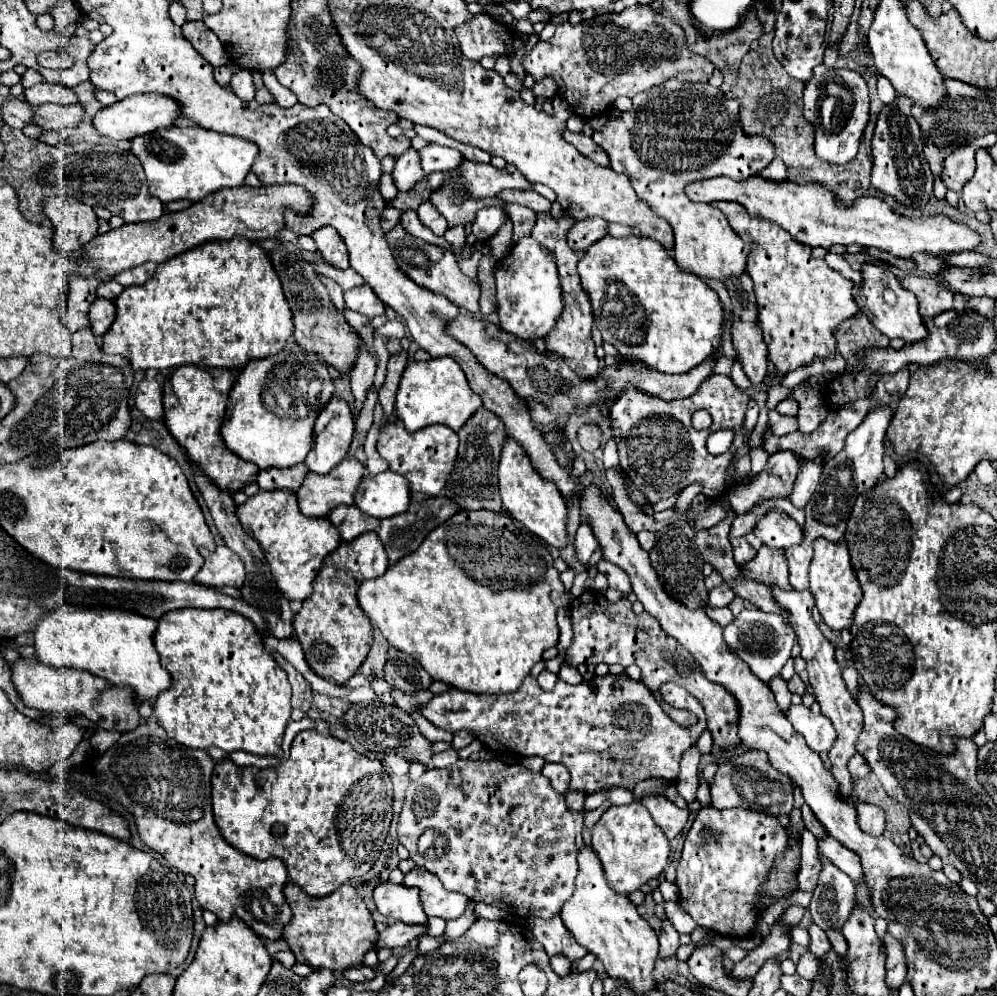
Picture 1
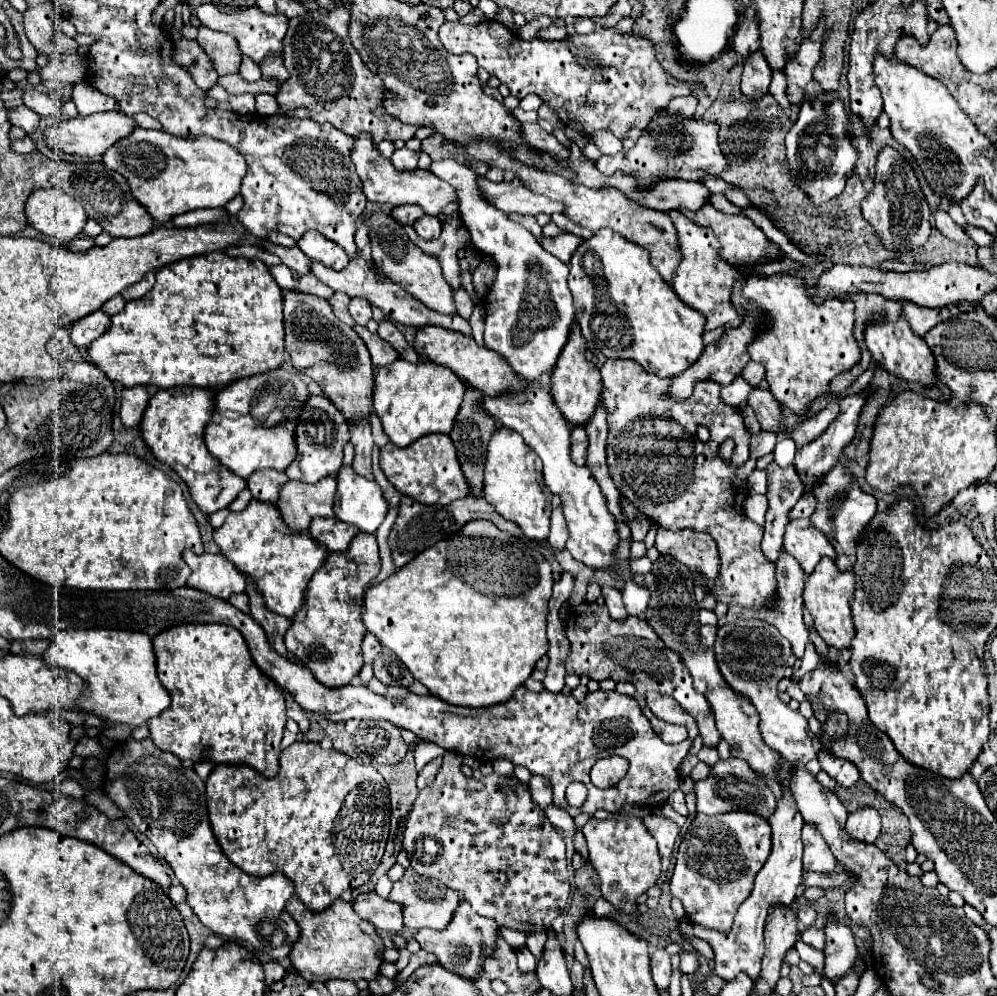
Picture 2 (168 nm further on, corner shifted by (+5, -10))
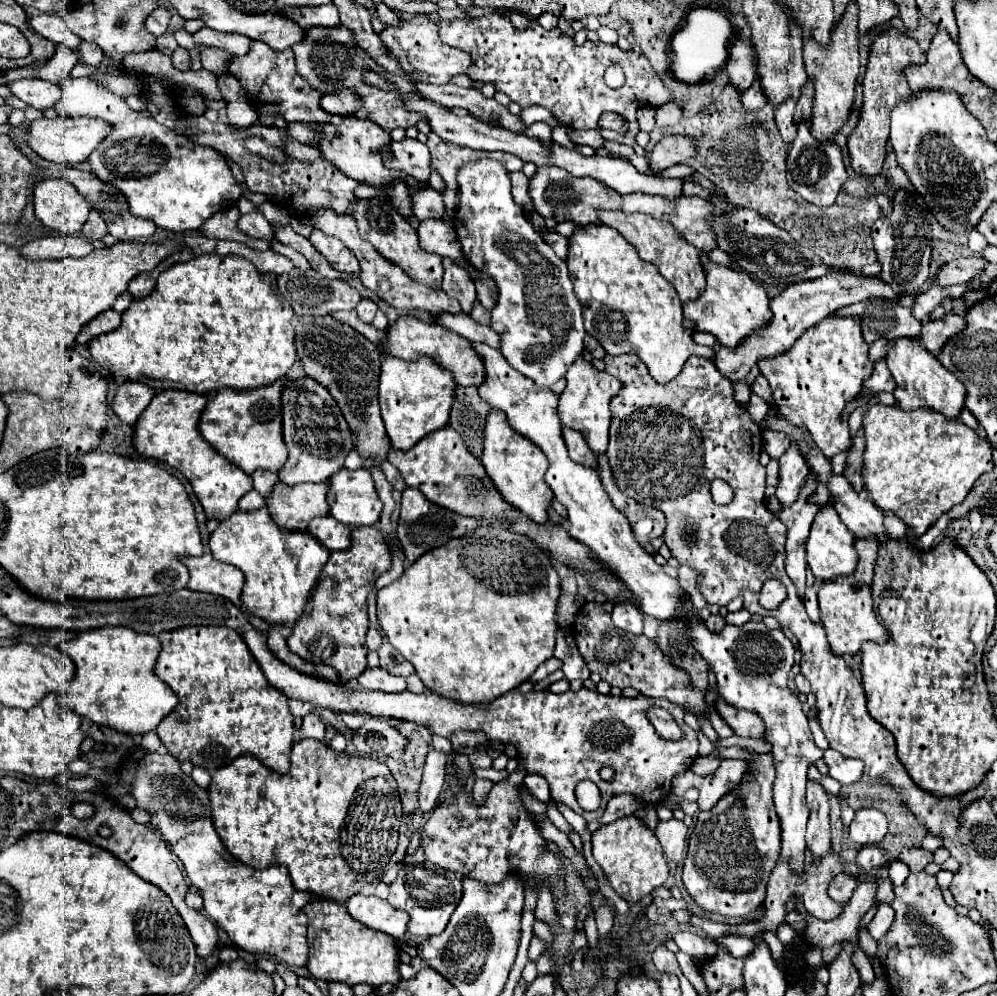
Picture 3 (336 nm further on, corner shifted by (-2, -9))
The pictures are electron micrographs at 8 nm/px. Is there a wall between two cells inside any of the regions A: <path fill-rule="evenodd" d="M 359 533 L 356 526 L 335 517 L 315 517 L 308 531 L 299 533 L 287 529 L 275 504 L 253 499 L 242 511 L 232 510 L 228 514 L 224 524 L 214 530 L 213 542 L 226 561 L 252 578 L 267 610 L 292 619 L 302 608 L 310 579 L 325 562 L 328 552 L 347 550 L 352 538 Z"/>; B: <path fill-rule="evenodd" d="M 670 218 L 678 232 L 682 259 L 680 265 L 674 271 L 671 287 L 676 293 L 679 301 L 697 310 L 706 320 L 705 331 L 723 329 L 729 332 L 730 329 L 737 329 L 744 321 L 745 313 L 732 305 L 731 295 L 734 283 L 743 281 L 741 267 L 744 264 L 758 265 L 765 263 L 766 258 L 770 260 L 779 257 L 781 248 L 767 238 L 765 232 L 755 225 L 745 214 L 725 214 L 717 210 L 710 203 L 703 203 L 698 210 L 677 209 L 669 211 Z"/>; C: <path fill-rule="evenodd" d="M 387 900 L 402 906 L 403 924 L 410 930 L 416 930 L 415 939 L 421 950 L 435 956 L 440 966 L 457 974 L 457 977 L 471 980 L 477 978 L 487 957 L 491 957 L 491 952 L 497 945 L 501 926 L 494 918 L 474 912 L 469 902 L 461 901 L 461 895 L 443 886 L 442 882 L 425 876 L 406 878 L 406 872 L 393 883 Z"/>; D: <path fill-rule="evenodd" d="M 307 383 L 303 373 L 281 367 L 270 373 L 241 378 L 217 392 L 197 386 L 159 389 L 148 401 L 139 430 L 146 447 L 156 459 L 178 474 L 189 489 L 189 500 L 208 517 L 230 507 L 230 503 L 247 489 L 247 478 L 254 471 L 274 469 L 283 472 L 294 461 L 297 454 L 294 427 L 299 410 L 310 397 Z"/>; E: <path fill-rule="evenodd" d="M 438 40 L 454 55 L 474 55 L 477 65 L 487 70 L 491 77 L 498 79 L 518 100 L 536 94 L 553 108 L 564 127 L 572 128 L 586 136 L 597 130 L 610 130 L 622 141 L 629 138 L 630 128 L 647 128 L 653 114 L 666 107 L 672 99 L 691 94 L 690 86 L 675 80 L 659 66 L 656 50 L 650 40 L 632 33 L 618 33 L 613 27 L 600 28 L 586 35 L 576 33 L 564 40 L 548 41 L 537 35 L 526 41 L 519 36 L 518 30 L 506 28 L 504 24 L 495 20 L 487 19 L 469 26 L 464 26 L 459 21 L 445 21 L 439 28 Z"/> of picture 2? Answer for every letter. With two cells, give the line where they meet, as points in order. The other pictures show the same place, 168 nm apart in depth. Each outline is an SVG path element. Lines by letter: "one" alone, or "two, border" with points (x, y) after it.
A: two, border (308, 531), (318, 542), (328, 551)
B: two, border (678, 210), (695, 224), (709, 228), (717, 240), (717, 252), (739, 268)
C: two, border (461, 901), (453, 910), (451, 918), (444, 927), (436, 930), (421, 928), (416, 931)
D: two, border (214, 392), (212, 395), (213, 410), (203, 428), (205, 447), (228, 469), (246, 479)
E: one

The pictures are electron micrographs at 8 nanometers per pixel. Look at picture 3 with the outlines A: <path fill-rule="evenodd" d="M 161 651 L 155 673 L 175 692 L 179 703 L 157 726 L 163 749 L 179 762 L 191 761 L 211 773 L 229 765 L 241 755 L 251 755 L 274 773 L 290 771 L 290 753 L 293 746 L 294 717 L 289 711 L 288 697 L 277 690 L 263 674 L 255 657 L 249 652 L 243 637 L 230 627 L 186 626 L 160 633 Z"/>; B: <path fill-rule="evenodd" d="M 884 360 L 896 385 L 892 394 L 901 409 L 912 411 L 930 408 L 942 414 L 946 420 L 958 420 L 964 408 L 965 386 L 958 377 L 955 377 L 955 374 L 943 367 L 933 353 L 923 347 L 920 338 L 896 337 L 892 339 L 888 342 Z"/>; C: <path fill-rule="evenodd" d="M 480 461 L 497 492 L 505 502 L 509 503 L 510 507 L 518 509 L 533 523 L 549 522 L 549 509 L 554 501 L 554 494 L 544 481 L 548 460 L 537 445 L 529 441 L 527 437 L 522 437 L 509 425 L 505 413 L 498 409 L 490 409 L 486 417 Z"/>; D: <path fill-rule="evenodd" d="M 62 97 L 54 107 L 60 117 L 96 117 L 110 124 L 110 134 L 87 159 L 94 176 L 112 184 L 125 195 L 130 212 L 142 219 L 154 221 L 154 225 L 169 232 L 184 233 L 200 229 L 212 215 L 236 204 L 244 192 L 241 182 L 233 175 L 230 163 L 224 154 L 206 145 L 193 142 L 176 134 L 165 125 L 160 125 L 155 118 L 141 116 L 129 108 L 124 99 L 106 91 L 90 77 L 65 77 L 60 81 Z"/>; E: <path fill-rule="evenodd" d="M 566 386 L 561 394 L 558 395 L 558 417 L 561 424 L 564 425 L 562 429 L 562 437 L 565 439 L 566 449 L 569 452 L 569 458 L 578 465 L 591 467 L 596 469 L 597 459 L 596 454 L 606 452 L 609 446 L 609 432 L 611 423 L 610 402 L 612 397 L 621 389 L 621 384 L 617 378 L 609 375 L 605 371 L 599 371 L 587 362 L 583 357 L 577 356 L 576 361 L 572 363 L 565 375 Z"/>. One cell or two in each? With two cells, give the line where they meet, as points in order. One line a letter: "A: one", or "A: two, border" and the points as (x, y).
A: one
B: one
C: one
D: one
E: two, border (564, 426), (569, 426), (579, 431), (584, 440), (596, 453)

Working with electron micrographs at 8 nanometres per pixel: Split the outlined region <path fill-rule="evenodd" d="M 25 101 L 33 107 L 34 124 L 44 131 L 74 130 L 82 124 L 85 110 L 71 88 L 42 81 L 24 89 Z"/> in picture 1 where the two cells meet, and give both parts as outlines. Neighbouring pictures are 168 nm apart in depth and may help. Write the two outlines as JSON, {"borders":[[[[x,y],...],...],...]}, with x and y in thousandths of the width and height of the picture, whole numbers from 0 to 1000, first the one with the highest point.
{"borders":[[[[45,81],[24,89],[24,94],[25,101],[32,107],[50,103],[63,106],[79,103],[78,95],[71,88]]],[[[80,103],[69,106],[60,104],[43,104],[33,107],[35,114],[34,124],[44,130],[44,132],[66,130],[74,131],[76,127],[82,124],[85,110]]]]}

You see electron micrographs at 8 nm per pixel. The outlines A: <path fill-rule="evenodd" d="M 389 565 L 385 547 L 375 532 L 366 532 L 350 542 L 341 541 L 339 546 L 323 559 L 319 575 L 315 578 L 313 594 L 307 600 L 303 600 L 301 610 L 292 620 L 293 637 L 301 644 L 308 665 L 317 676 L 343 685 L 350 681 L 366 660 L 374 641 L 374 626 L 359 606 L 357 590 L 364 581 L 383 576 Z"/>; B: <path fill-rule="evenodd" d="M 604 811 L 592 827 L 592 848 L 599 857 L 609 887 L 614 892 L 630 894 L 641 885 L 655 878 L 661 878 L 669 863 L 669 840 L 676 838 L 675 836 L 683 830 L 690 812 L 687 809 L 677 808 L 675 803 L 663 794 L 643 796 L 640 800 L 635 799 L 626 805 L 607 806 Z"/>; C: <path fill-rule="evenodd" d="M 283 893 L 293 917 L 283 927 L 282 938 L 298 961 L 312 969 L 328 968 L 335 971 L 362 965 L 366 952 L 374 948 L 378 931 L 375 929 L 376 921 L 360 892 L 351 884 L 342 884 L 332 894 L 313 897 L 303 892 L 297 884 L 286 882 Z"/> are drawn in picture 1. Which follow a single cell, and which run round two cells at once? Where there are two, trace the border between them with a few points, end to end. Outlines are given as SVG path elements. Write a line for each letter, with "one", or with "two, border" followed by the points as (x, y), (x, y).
A: one
B: two, border (640, 800), (640, 803), (647, 810), (651, 818), (669, 839)
C: one

